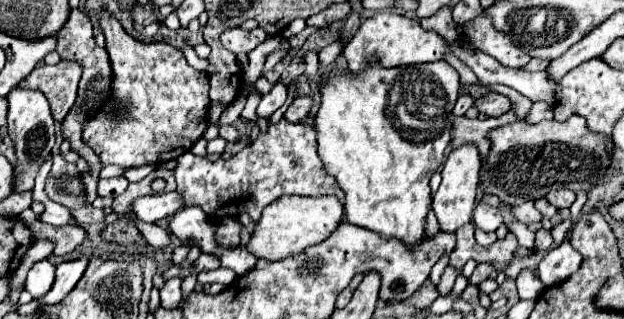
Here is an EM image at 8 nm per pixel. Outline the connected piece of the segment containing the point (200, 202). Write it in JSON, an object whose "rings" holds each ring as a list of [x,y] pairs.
{"rings":[[[281,118],[277,124],[267,122],[267,132],[261,132],[255,142],[235,154],[231,160],[207,160],[185,152],[177,160],[175,168],[177,192],[183,198],[183,206],[199,206],[213,222],[221,218],[239,216],[247,212],[253,222],[261,218],[267,204],[285,194],[299,196],[337,196],[343,202],[339,184],[325,172],[317,154],[317,139],[314,126],[291,124]]]}

